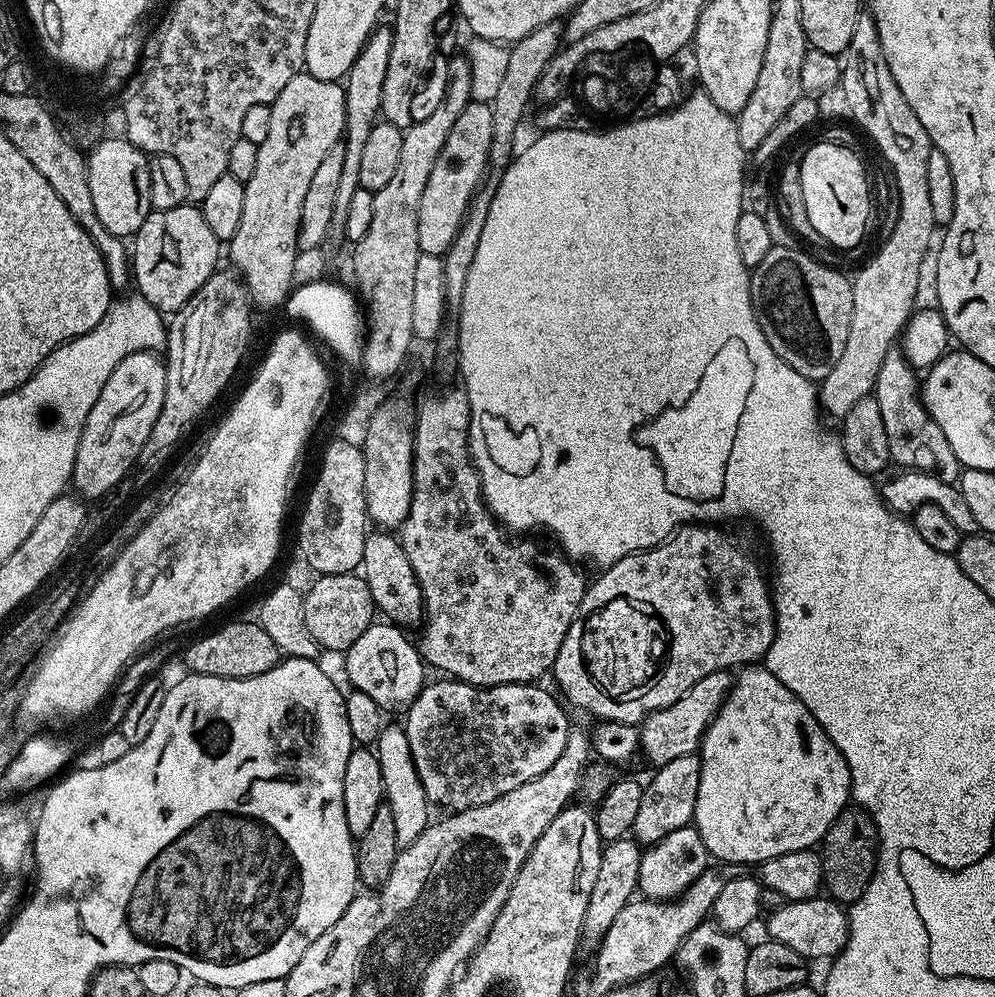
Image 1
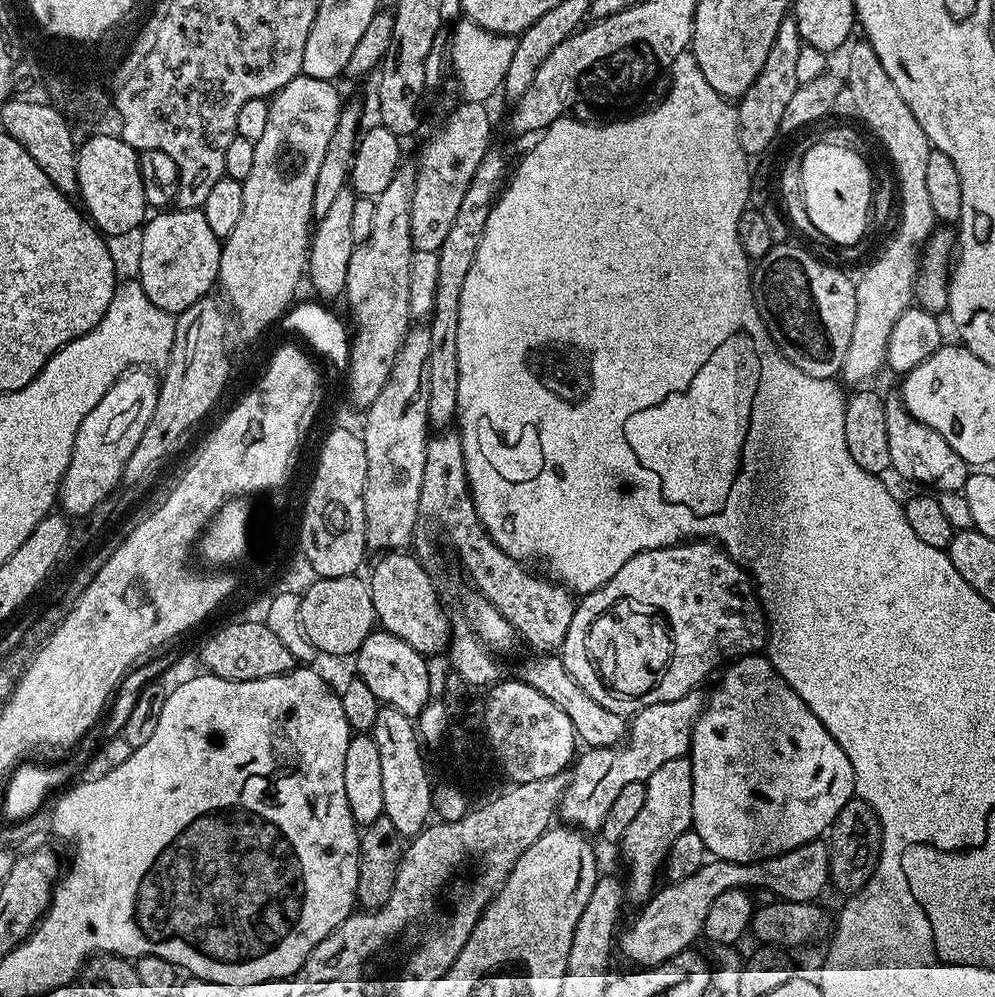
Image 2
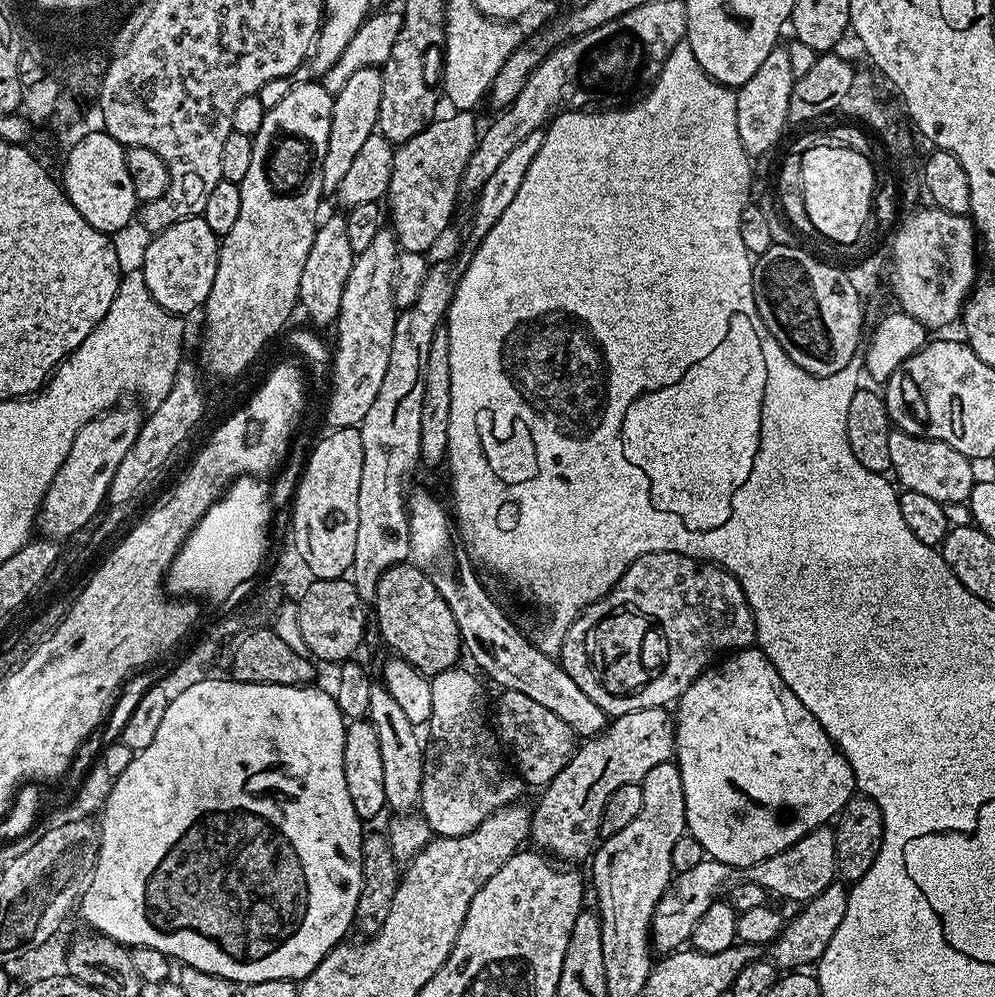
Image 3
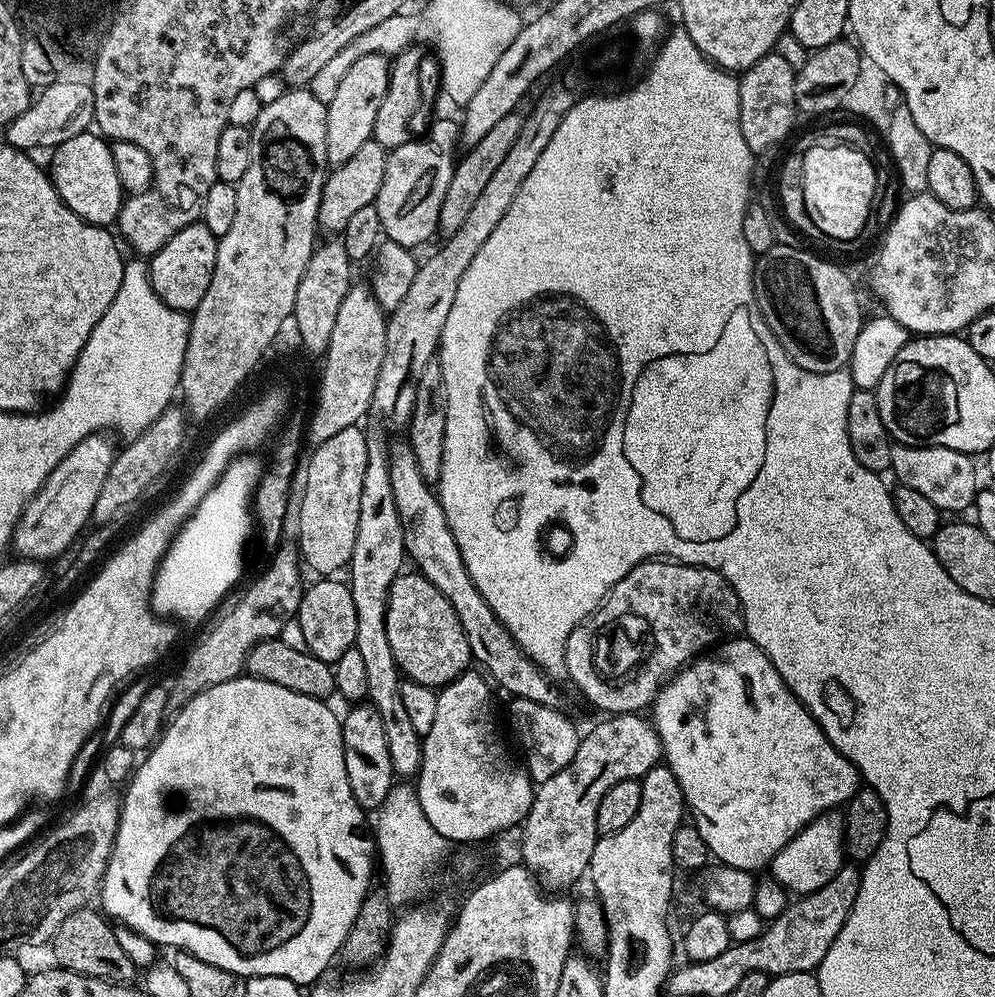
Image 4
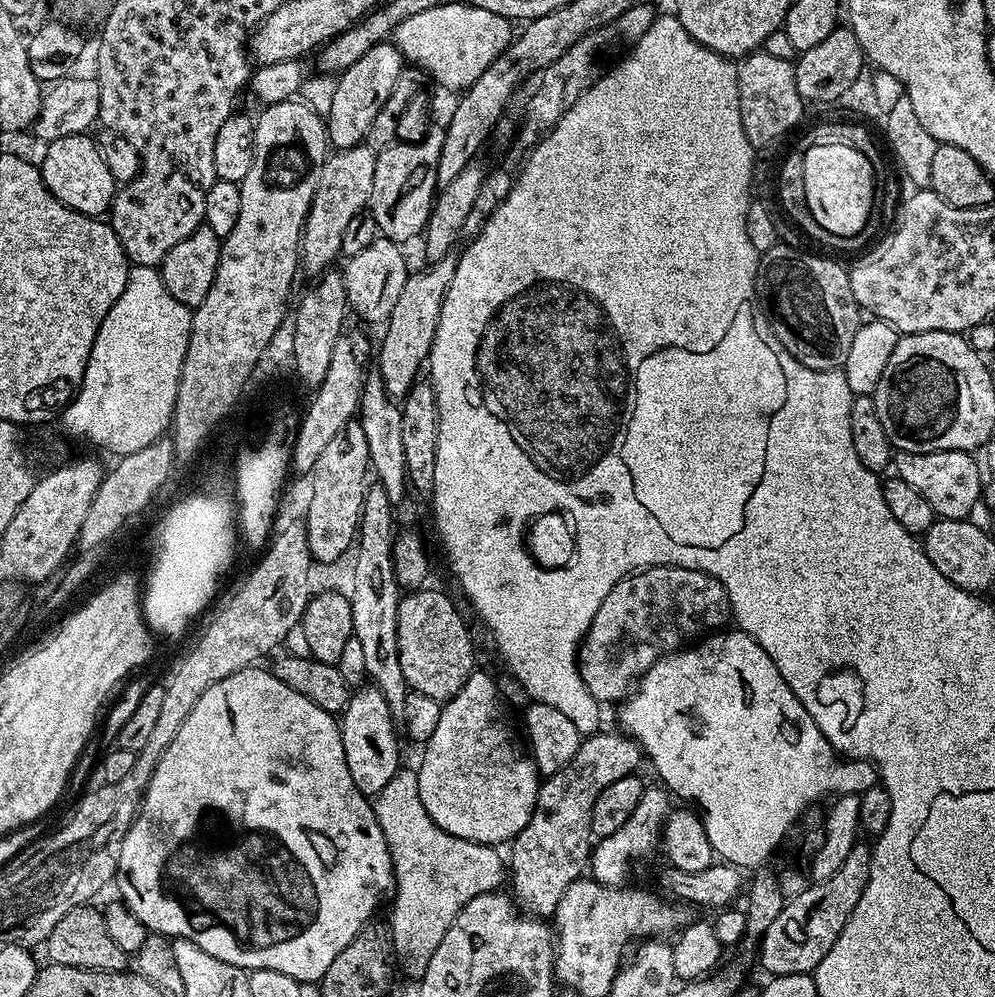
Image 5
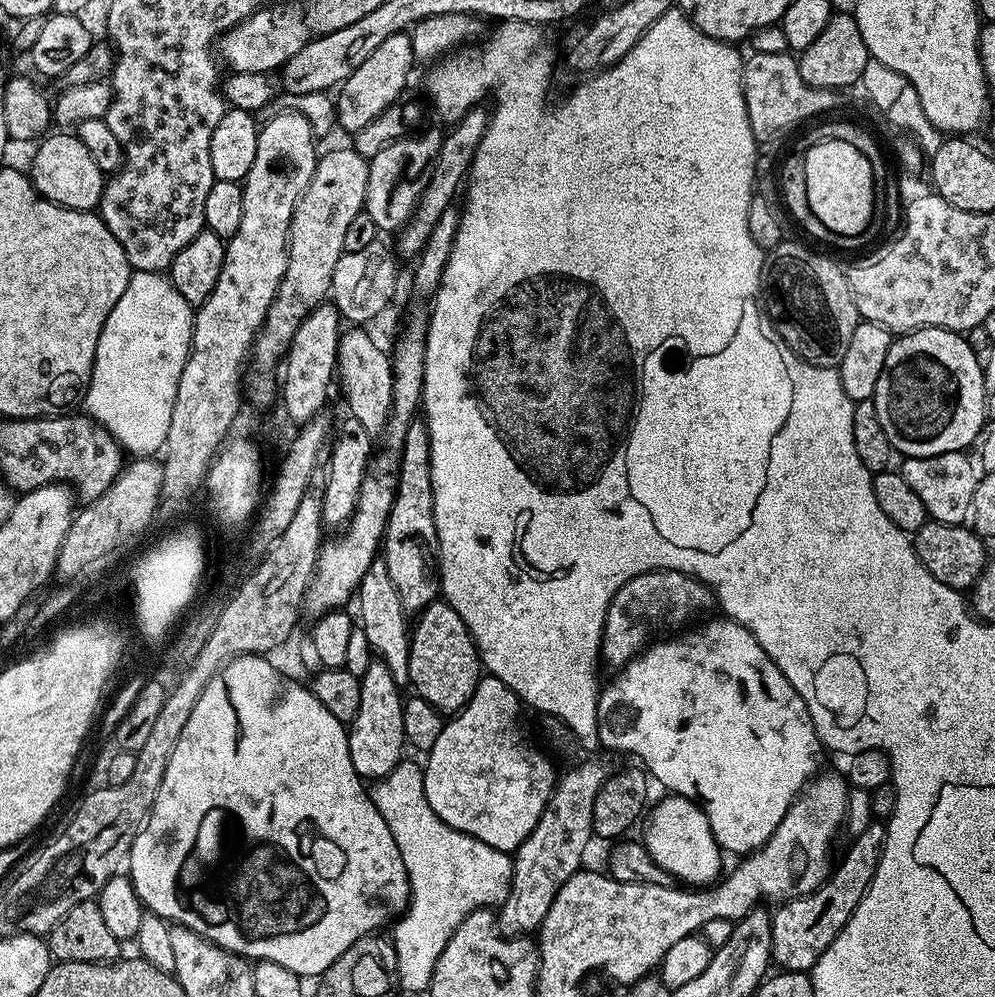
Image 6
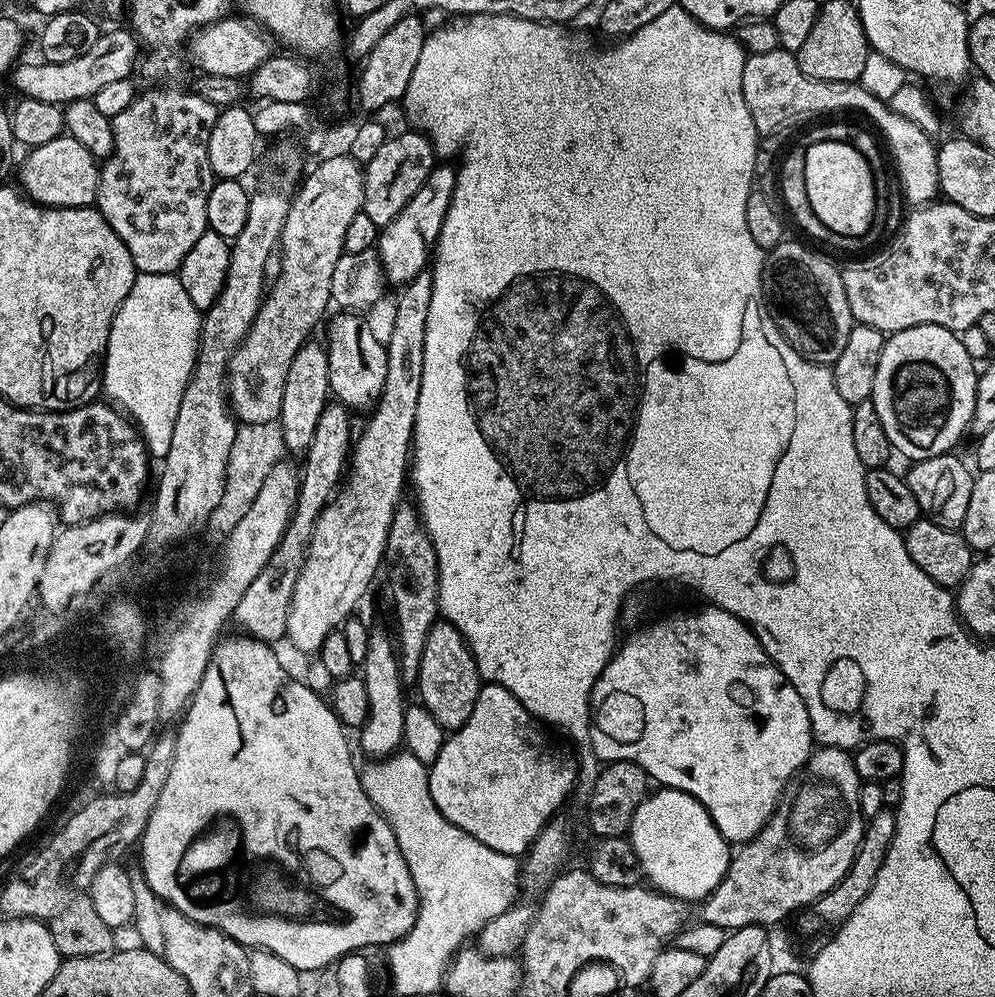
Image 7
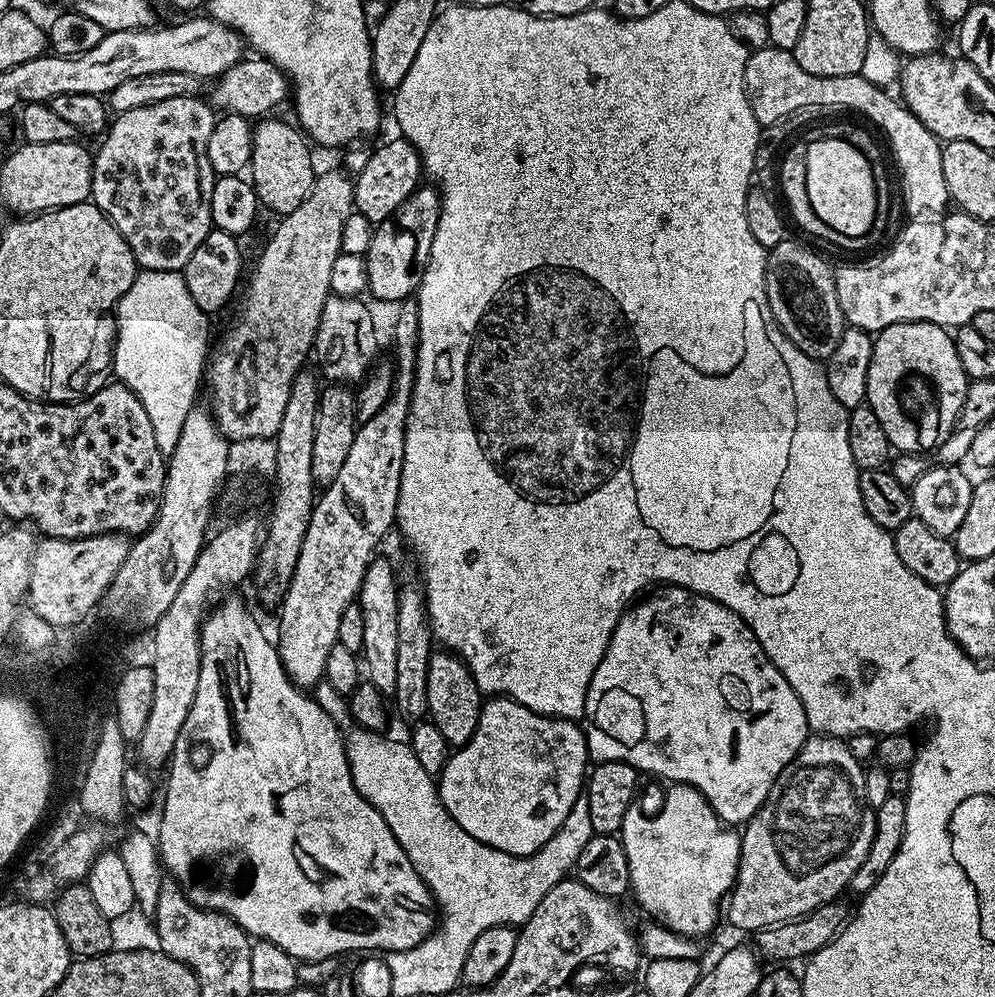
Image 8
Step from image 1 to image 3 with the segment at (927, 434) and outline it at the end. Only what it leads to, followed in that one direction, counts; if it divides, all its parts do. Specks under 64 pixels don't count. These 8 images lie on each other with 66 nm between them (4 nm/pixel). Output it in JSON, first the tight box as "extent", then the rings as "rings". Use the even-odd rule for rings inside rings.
{"extent":[890,430,978,505],"rings":[[[893,430],[890,434],[890,462],[891,475],[898,481],[901,489],[926,494],[934,498],[934,502],[943,505],[967,502],[970,490],[978,479],[978,473],[972,469],[975,468],[973,461],[958,454],[954,446],[946,446],[946,442],[911,436],[899,430]]]}

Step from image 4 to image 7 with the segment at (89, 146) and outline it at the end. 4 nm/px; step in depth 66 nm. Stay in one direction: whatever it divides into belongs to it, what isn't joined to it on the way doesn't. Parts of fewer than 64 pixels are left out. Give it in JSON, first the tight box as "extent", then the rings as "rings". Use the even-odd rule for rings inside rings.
{"extent":[19,134,100,208],"rings":[[[67,134],[27,153],[20,168],[19,187],[28,199],[46,208],[86,208],[95,205],[100,164],[90,149]]]}

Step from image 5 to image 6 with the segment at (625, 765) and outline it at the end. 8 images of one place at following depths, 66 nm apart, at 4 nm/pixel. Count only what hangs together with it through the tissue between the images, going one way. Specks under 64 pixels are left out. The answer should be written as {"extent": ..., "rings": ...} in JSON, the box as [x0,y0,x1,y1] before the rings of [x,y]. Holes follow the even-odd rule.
{"extent":[498,760,610,937],"rings":[[[584,760],[557,779],[552,796],[542,810],[542,818],[538,818],[534,830],[519,844],[512,856],[512,885],[504,903],[498,908],[501,936],[527,937],[535,933],[550,911],[554,894],[562,890],[562,882],[581,871],[584,851],[588,843],[594,840],[594,798],[598,798],[598,790],[607,782],[609,775],[610,768],[602,761]]]}

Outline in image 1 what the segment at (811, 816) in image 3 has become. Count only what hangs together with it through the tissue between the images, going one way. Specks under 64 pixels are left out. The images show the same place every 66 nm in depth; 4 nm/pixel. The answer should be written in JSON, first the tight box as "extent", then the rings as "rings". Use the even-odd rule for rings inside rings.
{"extent":[694,666,852,866],"rings":[[[744,666],[735,673],[732,689],[710,722],[698,749],[700,777],[694,826],[706,842],[709,857],[724,864],[758,866],[770,856],[815,849],[834,818],[849,807],[852,779],[846,758],[830,742],[826,730],[806,706],[767,666]]]}

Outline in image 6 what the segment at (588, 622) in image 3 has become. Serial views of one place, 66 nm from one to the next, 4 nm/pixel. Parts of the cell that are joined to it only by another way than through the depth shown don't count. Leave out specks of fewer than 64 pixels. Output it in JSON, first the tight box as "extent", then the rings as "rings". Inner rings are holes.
{"extent":[600,570,714,670],"rings":[[[662,570],[643,572],[638,574],[638,578],[630,578],[630,582],[623,584],[618,594],[614,594],[608,613],[604,615],[604,633],[600,639],[603,663],[608,663],[612,670],[623,668],[639,656],[653,638],[675,633],[691,625],[695,616],[703,617],[708,614],[703,612],[711,608],[714,608],[712,589],[696,576]]]}

